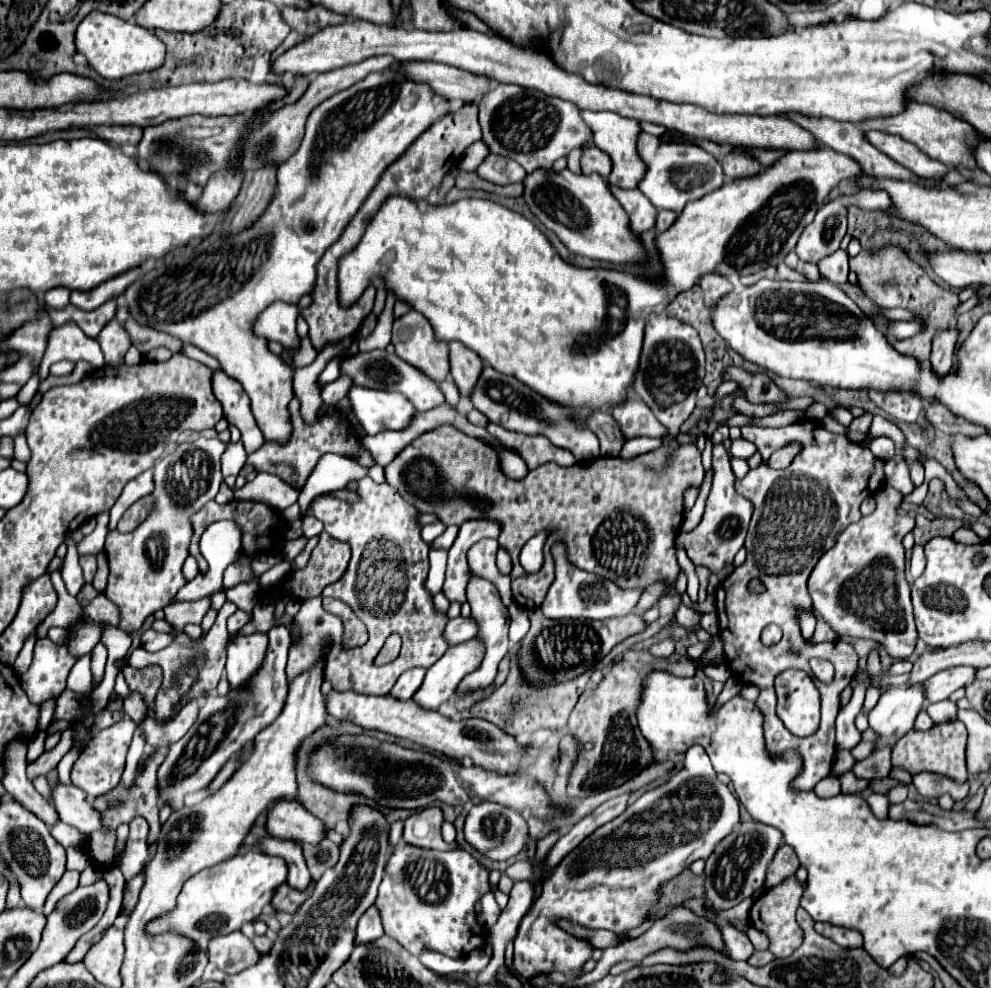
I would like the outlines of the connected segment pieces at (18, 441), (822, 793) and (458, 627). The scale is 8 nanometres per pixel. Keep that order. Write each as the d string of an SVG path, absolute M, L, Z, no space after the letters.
M20 431L16 437L14 437L14 457L20 459L20 461L28 461L30 459L30 449L26 445L26 435L24 431Z
M830 775L830 777L824 777L816 787L814 787L814 793L818 797L834 797L836 793L840 793L840 781L838 777Z
M456 617L446 625L446 639L450 645L458 645L464 643L472 637L476 637L476 623L472 623L472 617Z

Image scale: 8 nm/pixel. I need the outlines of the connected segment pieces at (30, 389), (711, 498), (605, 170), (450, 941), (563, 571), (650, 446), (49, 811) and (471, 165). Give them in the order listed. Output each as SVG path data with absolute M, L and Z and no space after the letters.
M34 373L32 379L22 387L16 397L21 405L27 405L31 401L38 391L38 385L40 385L40 377L38 377L38 373Z
M722 443L714 445L712 449L712 467L714 467L714 481L712 481L712 489L706 501L702 521L696 525L696 529L688 533L680 531L676 535L676 547L684 549L694 565L704 565L712 571L720 571L722 567L732 563L734 555L744 545L744 537L746 537L748 523L752 517L752 503L736 493L734 489L736 477L730 469L730 455Z
M588 147L584 153L582 153L582 173L584 175L590 175L590 173L600 173L604 179L608 179L610 175L610 169L612 167L612 161L610 157L600 151L598 147Z
M404 843L392 851L376 907L380 909L386 935L394 937L412 955L420 955L422 947L428 947L460 959L486 945L484 929L474 917L474 903L490 889L488 871L470 853L424 851Z
M554 545L552 555L556 559L556 579L542 603L542 613L548 619L608 619L608 617L622 617L634 611L638 605L638 599L642 591L636 589L622 589L616 587L616 583L594 575L586 573L566 561L566 549L564 545Z
M636 437L636 439L630 439L626 441L624 449L622 449L622 457L624 459L630 459L630 457L636 457L636 455L642 455L642 453L648 453L648 451L654 451L662 445L662 439L650 439L650 437Z
M26 741L10 743L6 747L6 775L2 779L2 785L18 803L28 807L46 825L54 825L58 821L58 815L52 803L48 803L26 777L26 747Z
M476 141L468 147L468 151L462 155L460 159L460 169L466 169L466 171L474 171L482 161L484 157L490 153L488 145L484 141Z

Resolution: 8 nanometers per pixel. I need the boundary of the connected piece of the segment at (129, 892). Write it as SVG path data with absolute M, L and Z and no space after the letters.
M140 873L138 877L134 877L134 879L130 879L130 881L126 883L124 901L122 901L122 913L126 913L126 915L132 913L132 909L134 909L136 903L138 903L138 895L140 895L142 883L144 883L144 873Z

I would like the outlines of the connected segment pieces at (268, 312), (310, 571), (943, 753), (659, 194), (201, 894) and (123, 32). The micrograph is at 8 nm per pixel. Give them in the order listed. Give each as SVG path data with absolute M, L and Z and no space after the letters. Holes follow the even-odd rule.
M276 301L256 317L252 331L258 337L282 343L284 347L296 347L300 343L296 335L296 319L298 319L296 305Z
M322 532L308 565L302 571L292 571L280 591L298 599L318 597L326 585L338 581L344 575L348 561L350 547Z
M960 721L942 723L930 731L908 731L900 739L900 743L896 743L896 747L892 749L892 765L902 765L910 773L932 771L932 773L948 775L948 777L956 779L958 783L962 783L964 779L968 779L968 773L966 773L966 737L968 737L966 727Z
M642 133L638 137L638 153L648 165L648 173L638 189L650 199L650 203L656 209L670 209L674 213L680 213L690 199L702 197L724 185L722 165L716 161L714 155L706 153L698 145L676 145L676 143L658 145L658 137ZM690 191L696 193L696 197L690 197Z
M252 849L244 855L234 855L232 859L204 869L188 879L178 897L176 909L152 921L148 925L148 933L158 935L164 931L176 931L196 943L206 943L216 935L228 935L240 929L246 921L256 921L262 909L272 901L276 887L286 883L286 877L288 867L280 857Z
M92 11L92 15L86 15L86 19L80 23L76 31L76 49L104 79L122 79L136 73L154 71L160 67L160 63L164 63L166 55L164 43L154 33L140 25L116 19L114 15L104 15L100 11Z

